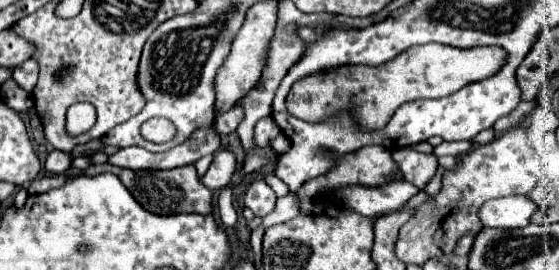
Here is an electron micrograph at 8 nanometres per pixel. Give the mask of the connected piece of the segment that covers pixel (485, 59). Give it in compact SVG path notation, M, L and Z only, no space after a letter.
M445 44L413 46L379 68L343 66L333 74L321 74L321 78L309 76L295 82L287 96L287 110L289 114L307 122L323 122L337 112L347 110L355 116L355 122L363 130L381 130L403 102L419 98L443 98L471 82L489 78L505 64L505 56L505 50L497 46L467 50Z

